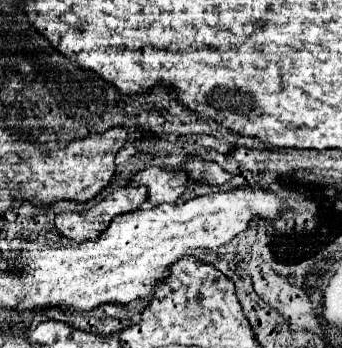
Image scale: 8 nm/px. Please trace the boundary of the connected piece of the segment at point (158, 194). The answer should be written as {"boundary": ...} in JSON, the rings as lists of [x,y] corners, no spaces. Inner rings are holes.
{"boundary":[[[149,167],[141,171],[135,181],[149,189],[149,203],[175,203],[189,185],[189,175],[183,169],[159,169]]]}

